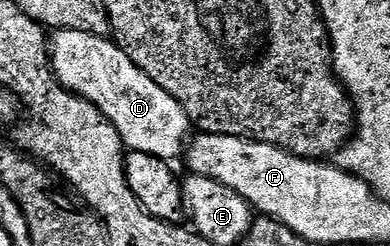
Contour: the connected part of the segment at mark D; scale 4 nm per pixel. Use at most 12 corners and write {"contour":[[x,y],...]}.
{"contour":[[59,29],[54,74],[169,162],[192,129],[168,91],[113,40]]}

